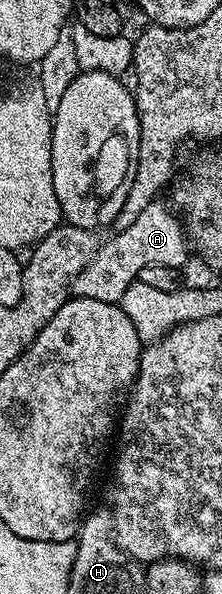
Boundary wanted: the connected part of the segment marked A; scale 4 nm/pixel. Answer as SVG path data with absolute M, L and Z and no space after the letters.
M153 202L134 218L130 226L119 229L107 241L101 243L94 258L78 274L78 278L70 289L73 297L94 298L98 302L119 304L130 286L139 277L142 266L165 264L171 268L183 269L184 263L190 256L190 241L184 231L181 217L175 211L168 212L168 208L161 202Z

